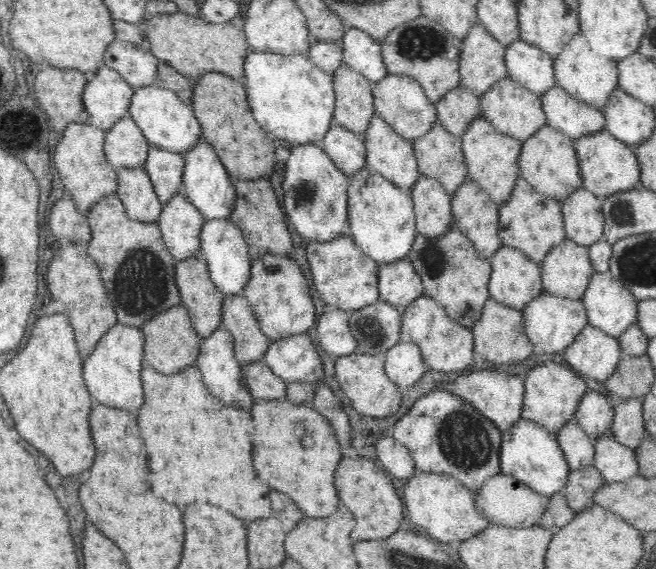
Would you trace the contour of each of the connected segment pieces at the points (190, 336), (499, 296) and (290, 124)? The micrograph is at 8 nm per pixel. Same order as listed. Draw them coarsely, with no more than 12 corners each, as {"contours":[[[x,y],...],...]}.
{"contours":[[[183,304],[140,329],[144,363],[170,376],[197,364],[203,337]],[[502,246],[488,262],[490,297],[522,310],[543,294],[540,264]],[[308,54],[244,58],[246,100],[274,139],[319,145],[333,75]]]}

